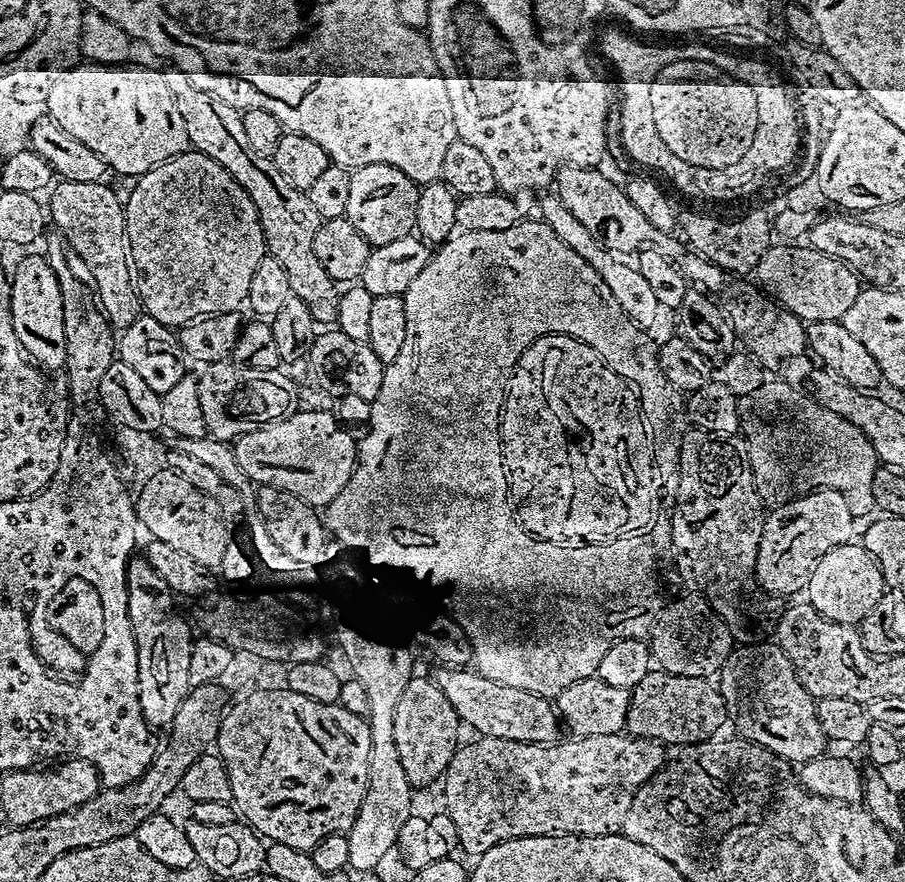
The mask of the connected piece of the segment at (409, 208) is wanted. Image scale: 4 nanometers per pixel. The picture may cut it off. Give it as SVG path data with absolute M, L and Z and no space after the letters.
M362 166L355 169L350 178L350 202L346 202L346 219L372 248L386 246L386 242L398 242L398 238L409 235L416 227L419 193L420 188L416 183L394 166Z

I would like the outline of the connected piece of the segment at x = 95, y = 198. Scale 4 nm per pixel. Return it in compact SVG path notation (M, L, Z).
M60 180L51 189L52 197L46 200L46 208L50 213L51 227L53 224L61 232L59 235L70 252L72 247L71 255L76 255L84 263L100 311L113 329L123 330L142 315L142 305L124 234L124 205L121 197L116 197L115 190L106 185L104 182Z

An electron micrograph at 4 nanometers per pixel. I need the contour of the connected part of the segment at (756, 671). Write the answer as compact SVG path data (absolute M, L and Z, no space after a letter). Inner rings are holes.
M757 642L733 647L718 673L718 687L727 719L737 728L743 739L760 744L766 750L778 754L782 759L799 766L808 760L825 755L826 737L822 730L822 722L818 722L816 700L798 682L798 674L794 674L794 666L790 666L790 658L782 654L782 650L772 642Z

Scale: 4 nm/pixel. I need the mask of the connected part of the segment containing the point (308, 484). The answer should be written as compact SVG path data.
M297 410L285 420L247 432L234 442L238 466L250 474L256 485L286 490L302 498L312 508L327 509L356 469L358 440L331 411L303 412Z

